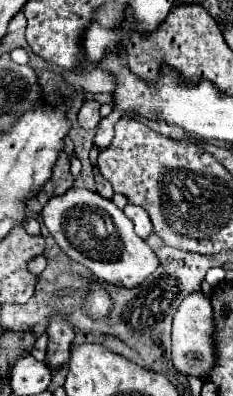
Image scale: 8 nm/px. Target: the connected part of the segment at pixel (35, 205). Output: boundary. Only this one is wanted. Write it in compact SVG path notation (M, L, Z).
M63 153L59 155L57 163L55 163L55 171L51 175L51 179L45 183L43 191L39 191L39 195L35 199L29 199L27 201L27 213L29 215L35 215L41 211L41 207L51 199L51 197L57 197L57 195L63 195L63 191L71 189L73 187L73 175L69 171L69 157Z

